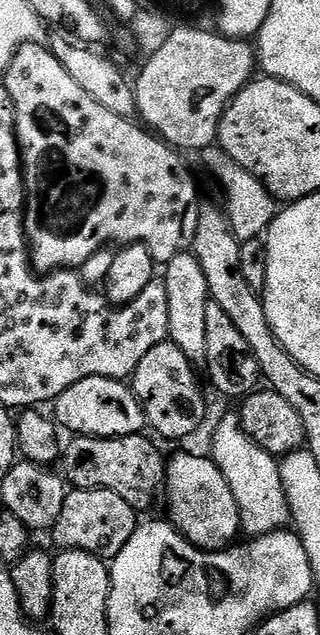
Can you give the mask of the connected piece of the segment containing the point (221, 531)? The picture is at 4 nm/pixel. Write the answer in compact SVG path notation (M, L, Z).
M180 453L176 458L169 460L166 465L166 498L168 497L168 513L171 524L175 525L178 532L191 542L208 552L219 552L231 546L234 538L241 532L238 507L234 502L233 491L227 483L221 469L214 464L209 456L194 455L192 453Z

